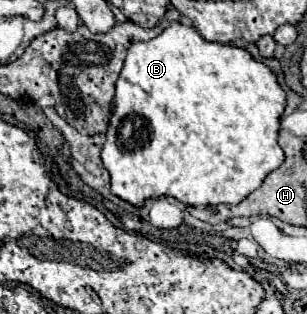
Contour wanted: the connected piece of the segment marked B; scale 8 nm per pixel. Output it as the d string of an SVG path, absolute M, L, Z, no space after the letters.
M179 22L169 24L157 38L149 42L135 42L127 50L127 58L123 64L123 70L115 82L115 98L113 98L113 114L107 128L107 140L101 150L101 160L107 172L111 174L111 194L119 196L125 202L131 202L135 208L141 208L145 200L159 198L159 196L171 196L187 206L213 206L213 204L239 204L243 198L247 198L253 190L257 190L265 176L273 170L277 170L283 164L283 150L277 144L277 132L279 132L279 118L285 108L285 92L277 84L275 74L259 60L253 60L251 54L243 48L229 46L229 44L217 44L207 42L199 36L199 32L191 26L183 26Z

